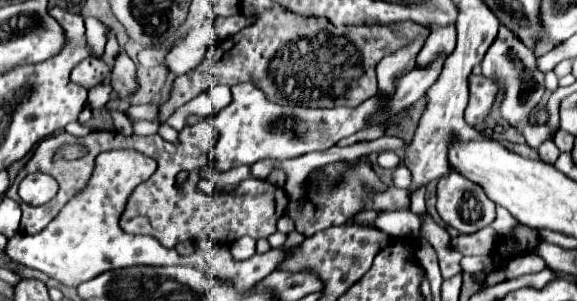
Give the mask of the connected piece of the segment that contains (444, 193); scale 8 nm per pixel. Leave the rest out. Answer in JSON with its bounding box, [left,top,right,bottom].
[437,172,495,234]

